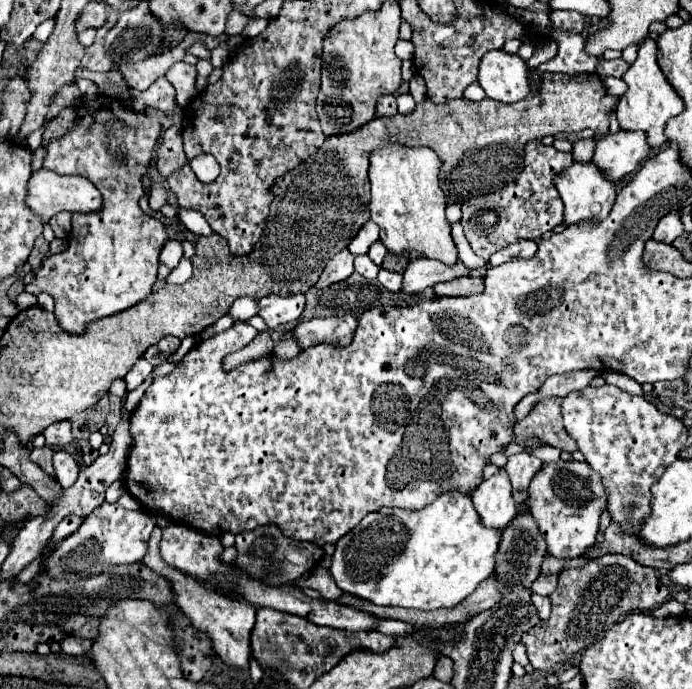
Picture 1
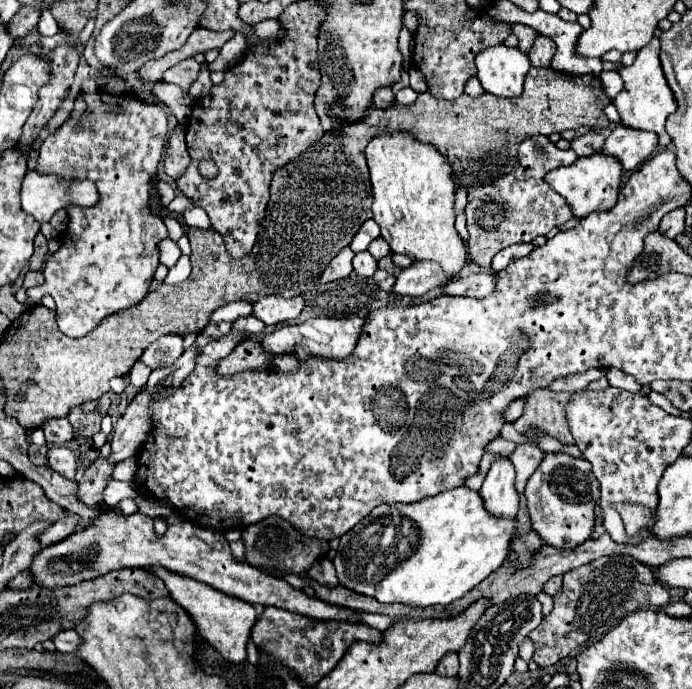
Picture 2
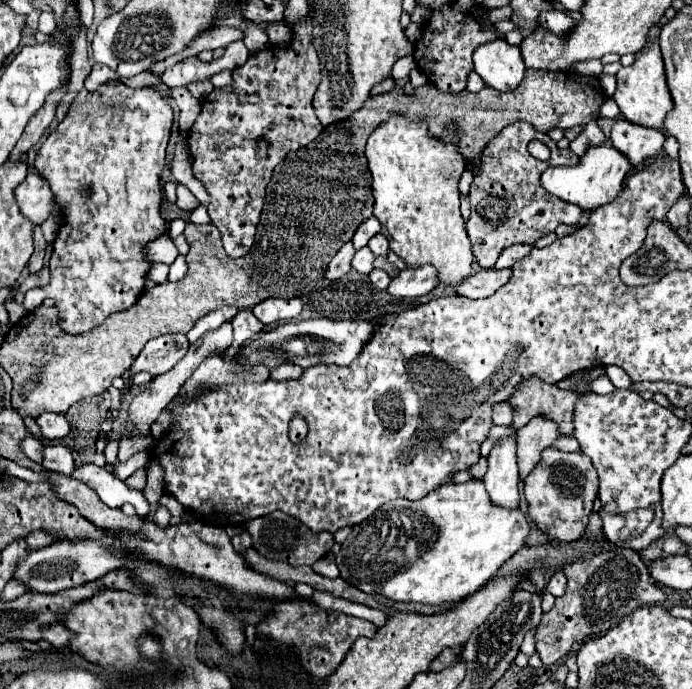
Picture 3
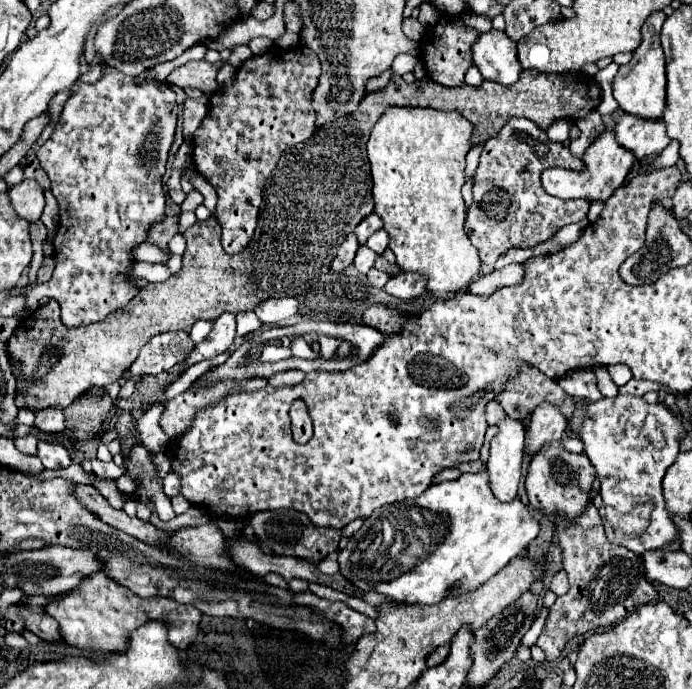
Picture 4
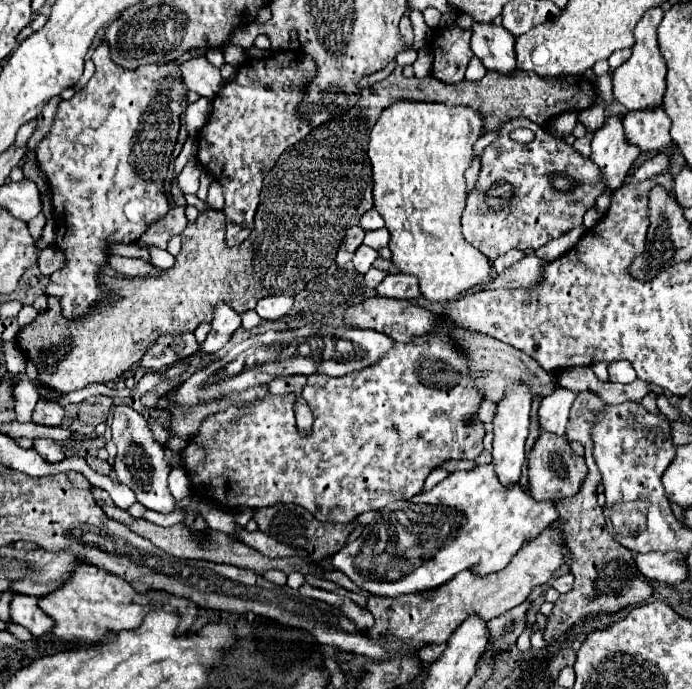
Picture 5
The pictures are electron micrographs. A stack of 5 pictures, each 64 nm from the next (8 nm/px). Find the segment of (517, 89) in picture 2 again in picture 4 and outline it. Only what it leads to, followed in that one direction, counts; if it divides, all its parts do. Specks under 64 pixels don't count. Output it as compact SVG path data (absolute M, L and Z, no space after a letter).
M490 30L480 34L478 44L472 46L472 58L484 80L510 86L520 78L522 66L516 44L504 32Z

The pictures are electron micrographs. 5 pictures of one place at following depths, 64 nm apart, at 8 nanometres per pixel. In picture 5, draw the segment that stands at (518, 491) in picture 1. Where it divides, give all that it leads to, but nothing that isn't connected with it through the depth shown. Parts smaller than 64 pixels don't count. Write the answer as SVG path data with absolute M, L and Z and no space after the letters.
M556 388L548 398L540 402L538 408L538 424L542 432L550 432L556 436L564 436L564 428L568 422L570 406L578 394L566 390L566 388Z

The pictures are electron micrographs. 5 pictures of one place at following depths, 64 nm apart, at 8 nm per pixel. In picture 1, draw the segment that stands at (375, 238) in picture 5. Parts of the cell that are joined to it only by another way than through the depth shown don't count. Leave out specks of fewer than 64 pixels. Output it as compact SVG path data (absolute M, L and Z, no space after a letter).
M378 240L378 242L374 242L372 246L370 246L370 250L368 250L368 256L370 256L370 260L372 262L376 262L380 268L382 268L382 260L384 260L384 256L386 256L386 246Z

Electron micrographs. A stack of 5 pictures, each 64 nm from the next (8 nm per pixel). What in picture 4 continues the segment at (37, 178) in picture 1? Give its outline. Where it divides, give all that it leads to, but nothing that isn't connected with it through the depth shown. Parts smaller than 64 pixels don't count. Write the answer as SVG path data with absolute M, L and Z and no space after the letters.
M24 180L8 190L12 206L16 214L28 222L38 222L46 204L44 190L38 186L36 180Z

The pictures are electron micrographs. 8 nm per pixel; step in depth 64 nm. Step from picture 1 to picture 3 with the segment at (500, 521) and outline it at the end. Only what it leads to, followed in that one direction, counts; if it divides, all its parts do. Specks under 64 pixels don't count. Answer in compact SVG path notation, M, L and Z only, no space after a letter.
M516 436L502 438L488 456L488 472L482 478L490 502L500 508L518 508L518 464Z

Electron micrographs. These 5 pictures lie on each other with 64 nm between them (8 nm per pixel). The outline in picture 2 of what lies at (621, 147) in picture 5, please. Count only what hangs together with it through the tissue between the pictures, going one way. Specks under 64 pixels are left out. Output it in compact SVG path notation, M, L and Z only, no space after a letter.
M598 152L588 158L578 158L572 166L552 170L552 174L546 176L546 182L568 202L574 218L584 218L592 212L614 208L618 198L620 176L622 176L622 166L618 166L616 162L610 162L610 158L600 158L600 152Z

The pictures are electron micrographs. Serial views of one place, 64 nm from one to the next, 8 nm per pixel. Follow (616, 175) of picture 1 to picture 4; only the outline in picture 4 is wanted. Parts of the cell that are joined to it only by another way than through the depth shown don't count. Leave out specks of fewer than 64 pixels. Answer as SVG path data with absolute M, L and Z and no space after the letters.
M624 114L618 120L618 124L614 126L614 132L616 132L618 144L630 150L638 160L646 156L658 156L670 142L662 120L642 122L642 118L630 118L630 114Z

